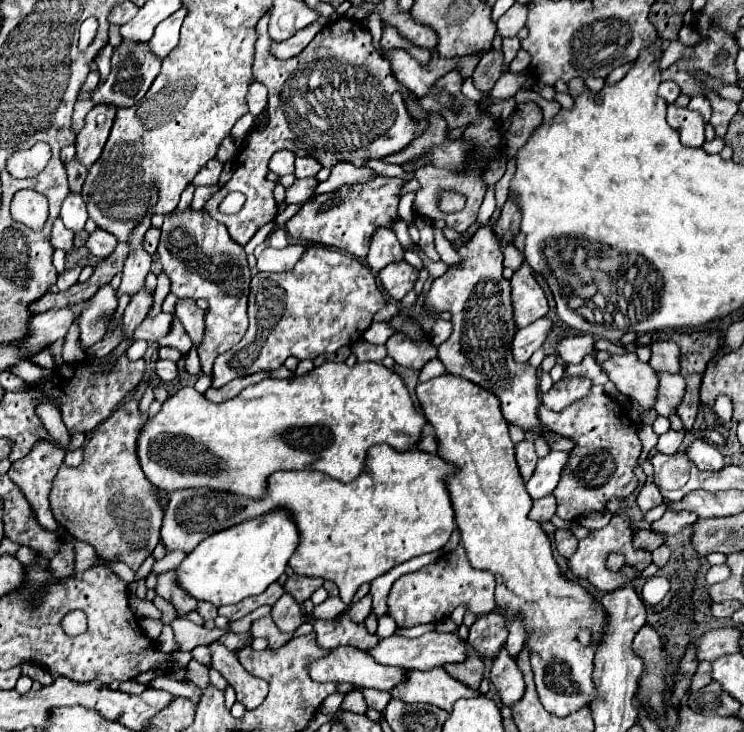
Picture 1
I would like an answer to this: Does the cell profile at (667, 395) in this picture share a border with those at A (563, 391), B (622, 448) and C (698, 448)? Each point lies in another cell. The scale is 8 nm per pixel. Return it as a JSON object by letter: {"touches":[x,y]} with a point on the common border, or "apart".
{"A":"apart","B":"apart","C":"apart"}

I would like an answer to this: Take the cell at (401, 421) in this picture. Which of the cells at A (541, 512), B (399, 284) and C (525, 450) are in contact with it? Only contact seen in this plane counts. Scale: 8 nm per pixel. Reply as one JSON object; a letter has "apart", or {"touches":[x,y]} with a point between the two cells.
{"A":"apart","B":"apart","C":"apart"}

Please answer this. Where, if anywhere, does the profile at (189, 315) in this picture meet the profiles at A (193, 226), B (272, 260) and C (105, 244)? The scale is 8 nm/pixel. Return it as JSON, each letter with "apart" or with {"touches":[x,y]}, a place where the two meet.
{"A":{"touches":[205,331]},"B":"apart","C":"apart"}

